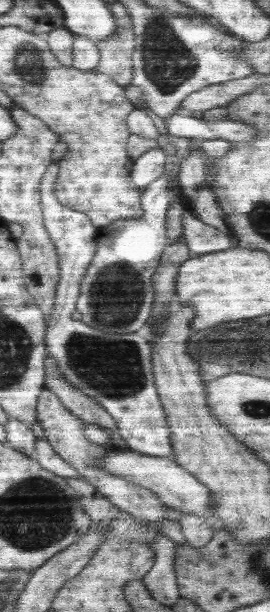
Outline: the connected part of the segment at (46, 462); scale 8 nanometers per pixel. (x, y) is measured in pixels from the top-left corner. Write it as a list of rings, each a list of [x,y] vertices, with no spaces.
[[[37,420],[31,429],[33,434],[37,437],[34,449],[35,458],[43,469],[49,470],[50,472],[64,478],[75,478],[86,482],[86,478],[83,478],[83,476],[81,476],[79,472],[73,468],[73,466],[71,466],[68,462],[65,462],[65,460],[63,460],[63,458],[61,458],[59,454],[51,448],[51,444],[43,438],[43,423],[38,422]]]

